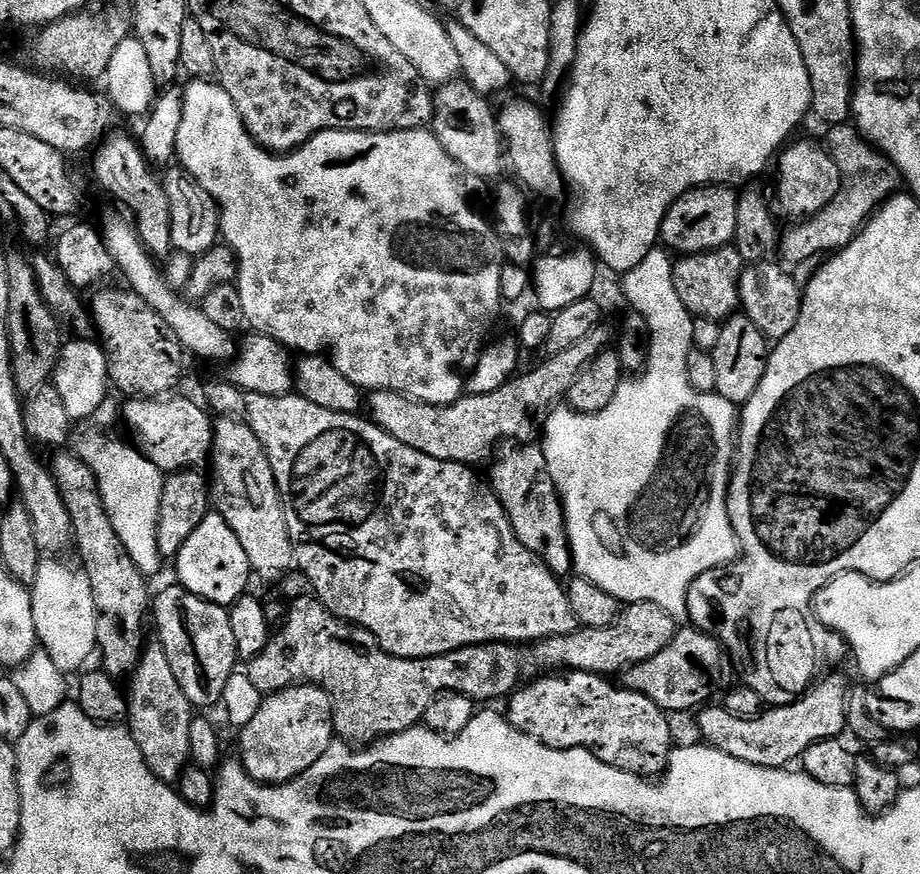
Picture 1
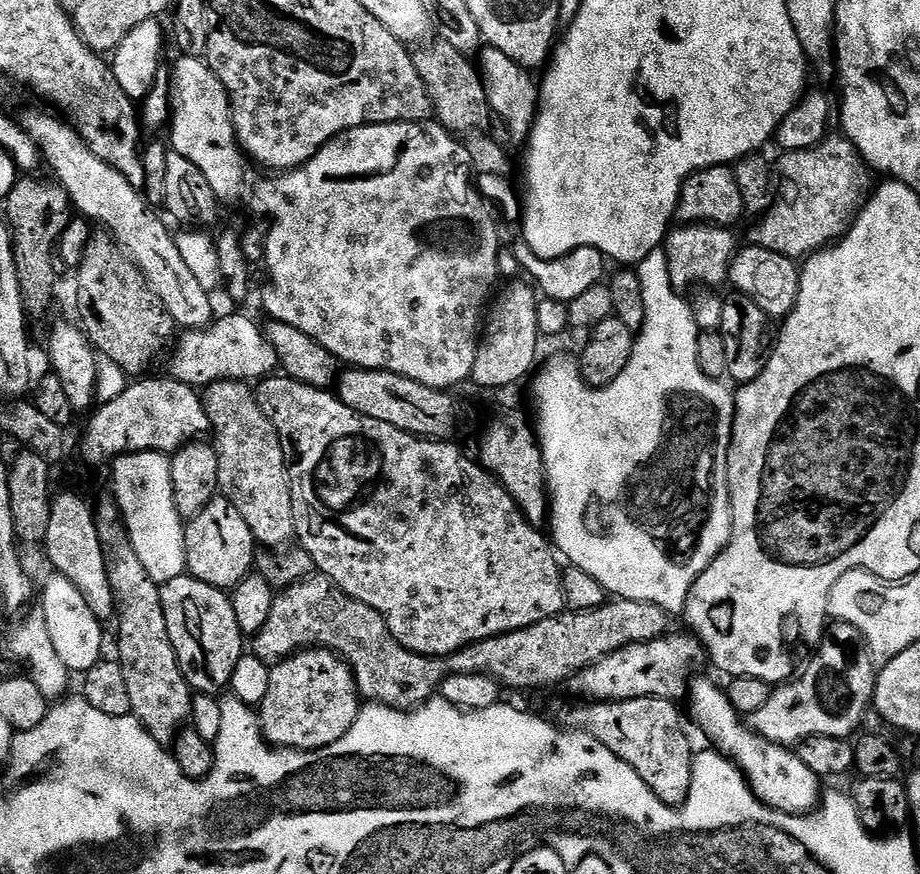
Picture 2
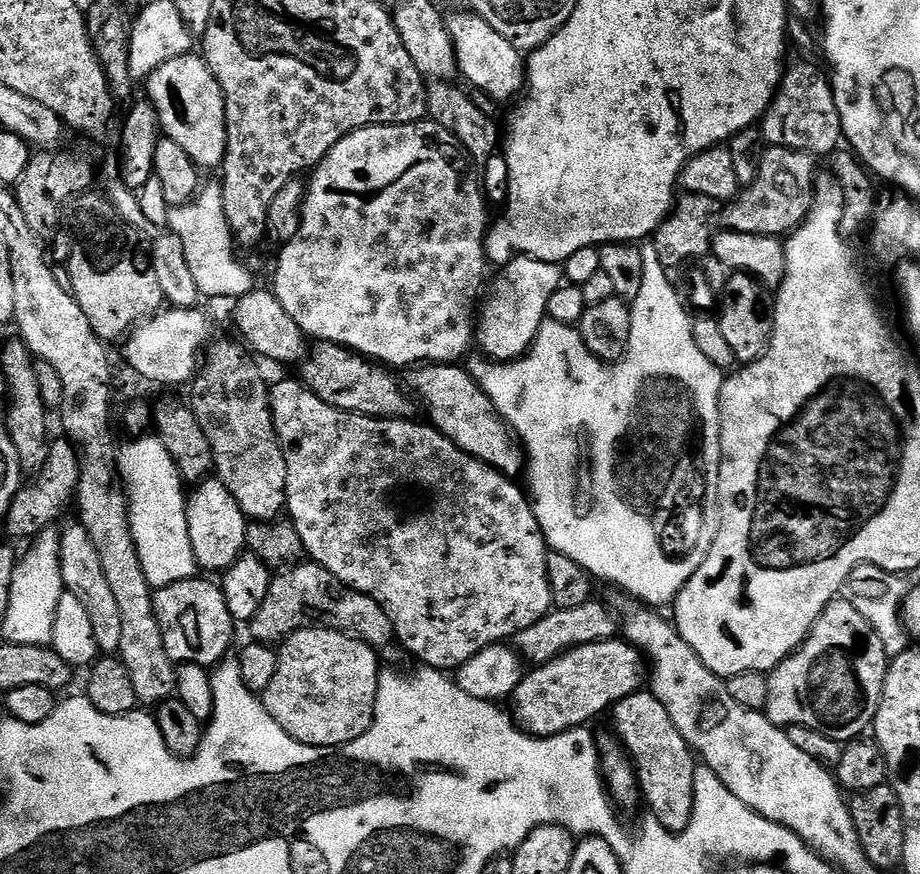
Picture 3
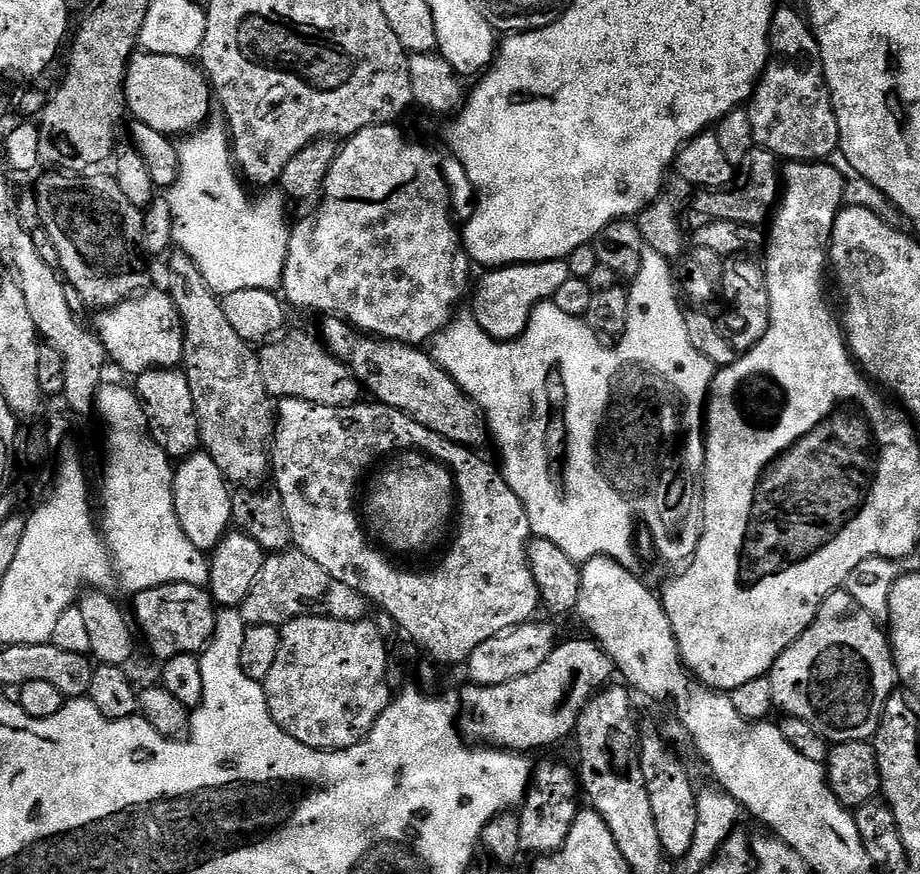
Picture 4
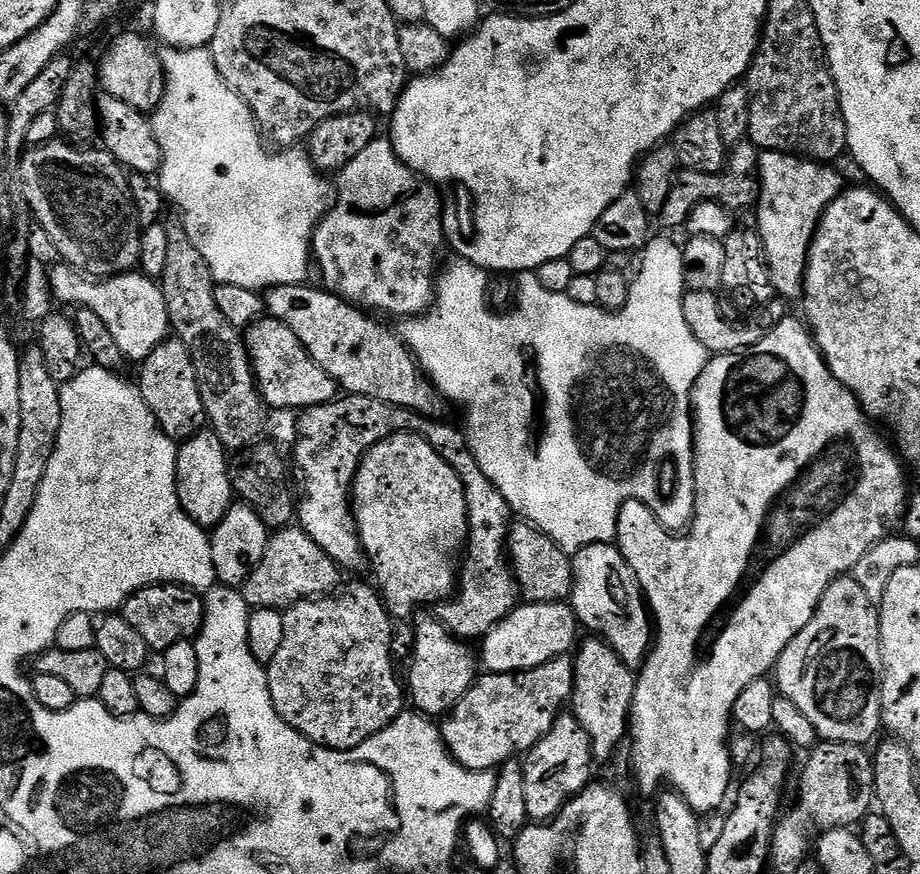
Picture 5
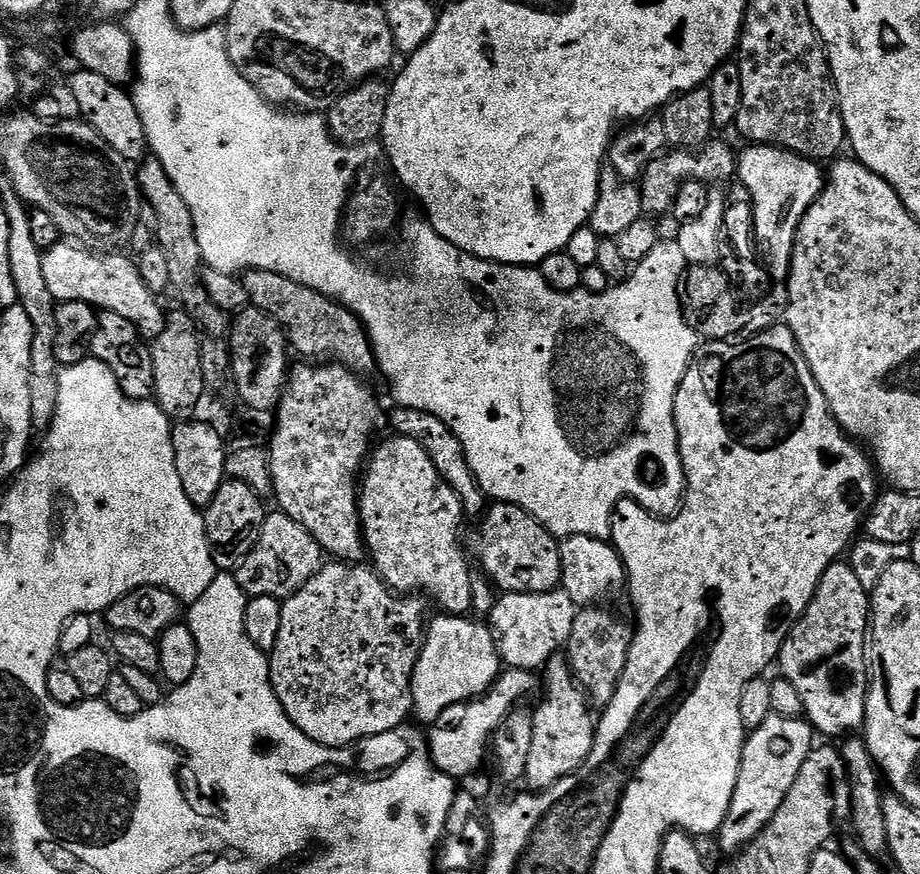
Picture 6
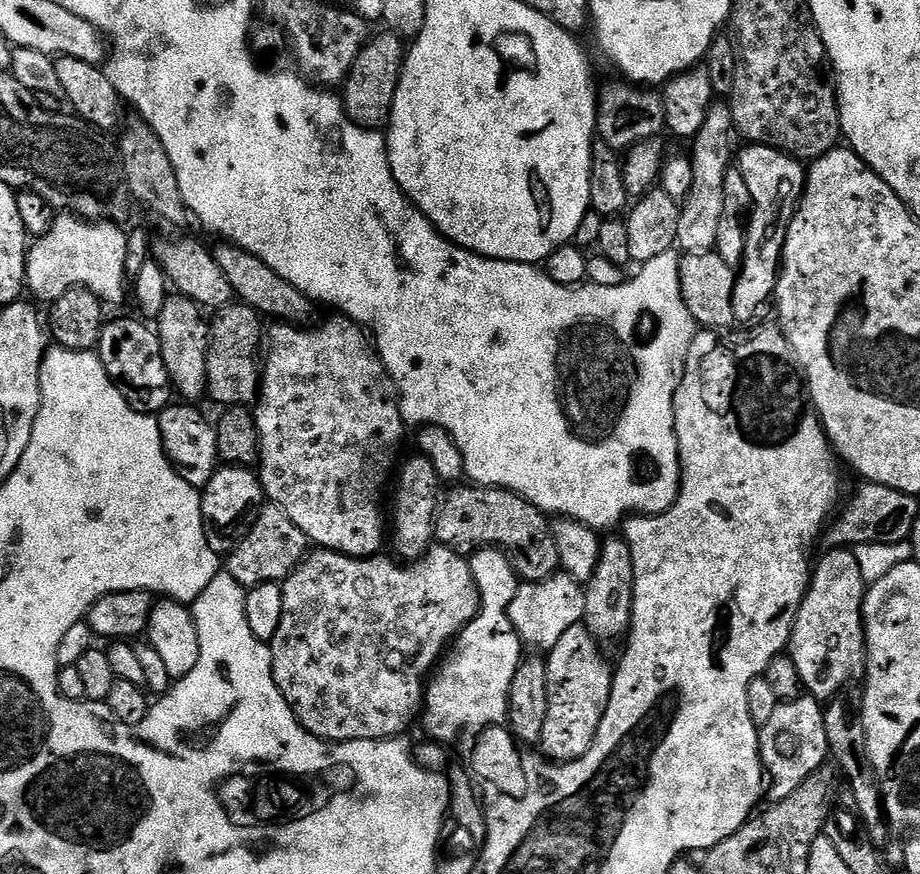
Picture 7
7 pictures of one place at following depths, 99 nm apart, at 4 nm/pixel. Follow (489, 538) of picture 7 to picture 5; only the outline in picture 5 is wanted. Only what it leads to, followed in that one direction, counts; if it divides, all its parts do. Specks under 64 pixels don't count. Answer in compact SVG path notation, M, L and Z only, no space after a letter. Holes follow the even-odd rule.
M531 522L513 523L506 537L506 551L519 595L527 603L558 604L571 597L572 561L569 553L563 552L541 528Z

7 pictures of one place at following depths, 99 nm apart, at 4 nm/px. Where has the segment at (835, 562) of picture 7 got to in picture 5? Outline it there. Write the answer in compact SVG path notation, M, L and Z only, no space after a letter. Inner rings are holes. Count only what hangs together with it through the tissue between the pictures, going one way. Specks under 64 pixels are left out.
M845 574L838 577L834 582L830 582L830 586L822 594L822 598L818 602L818 606L814 610L808 625L782 650L780 659L774 665L774 676L775 672L774 684L778 689L779 695L790 698L790 702L794 702L794 706L798 706L798 710L802 710L802 714L806 714L806 718L810 718L810 722L814 722L814 730L821 741L833 740L834 742L846 742L847 744L871 745L870 742L875 738L876 731L881 731L882 728L880 718L880 683L884 673L884 663L882 662L882 646L880 645L880 613L877 605L866 594L866 590L862 590L862 586L858 586L858 582L851 574Z

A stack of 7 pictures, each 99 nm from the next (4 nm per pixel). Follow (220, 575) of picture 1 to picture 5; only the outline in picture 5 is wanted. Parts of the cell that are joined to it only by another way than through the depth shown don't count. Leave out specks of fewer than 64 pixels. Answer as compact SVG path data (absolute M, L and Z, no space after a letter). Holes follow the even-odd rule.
M201 430L177 447L176 480L182 510L186 510L198 527L211 530L218 526L218 522L222 522L222 518L226 518L226 510L230 510L234 502L230 452L216 432Z

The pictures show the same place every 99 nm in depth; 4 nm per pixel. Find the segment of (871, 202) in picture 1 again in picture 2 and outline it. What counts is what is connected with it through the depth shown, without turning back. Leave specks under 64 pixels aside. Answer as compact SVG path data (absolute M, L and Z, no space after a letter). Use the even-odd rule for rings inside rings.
M829 134L814 148L784 152L781 157L781 176L778 176L778 183L774 188L774 203L763 216L759 217L757 224L760 225L752 232L751 243L755 247L774 250L774 254L782 254L786 258L800 262L813 252L819 252L833 242L839 241L855 224L860 209L869 199L868 183L871 182L873 173L867 162L860 157L860 151L843 134L837 136Z

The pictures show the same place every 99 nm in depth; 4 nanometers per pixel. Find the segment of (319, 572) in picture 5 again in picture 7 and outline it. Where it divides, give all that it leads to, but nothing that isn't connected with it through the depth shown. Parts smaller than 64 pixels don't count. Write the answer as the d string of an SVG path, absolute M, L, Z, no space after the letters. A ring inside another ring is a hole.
M271 502L265 503L260 509L258 518L237 544L240 545L226 556L226 572L246 590L256 588L260 584L279 585L295 572L310 551L308 535L298 530L292 519Z

